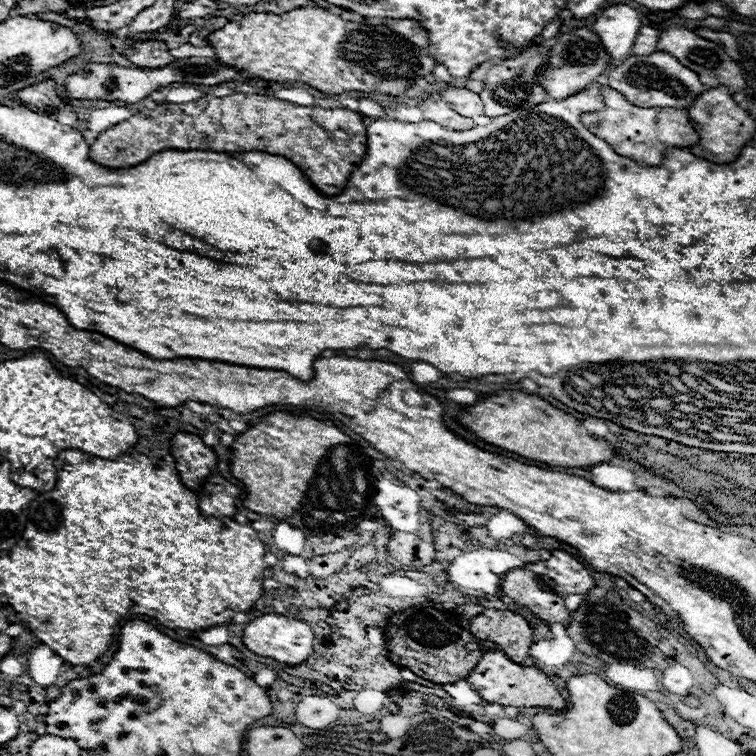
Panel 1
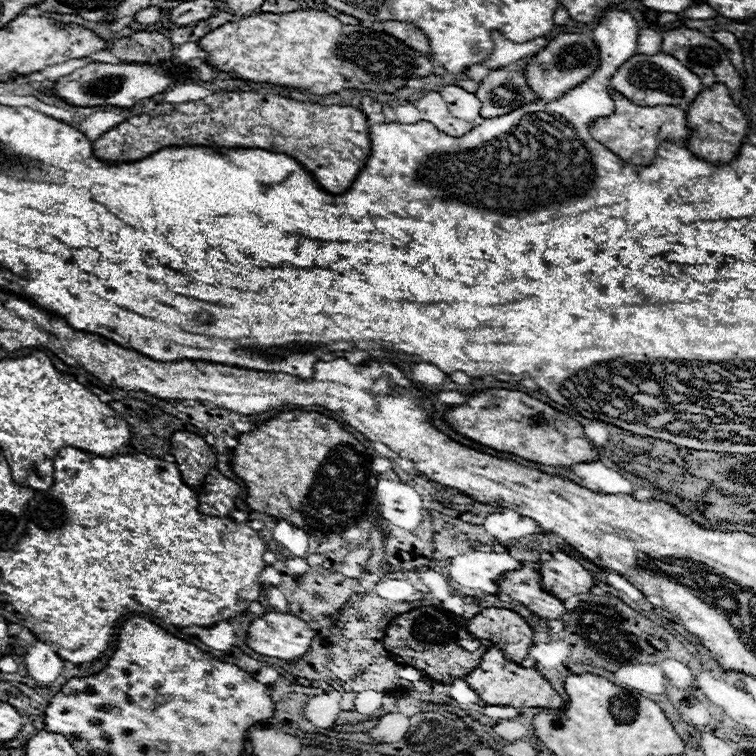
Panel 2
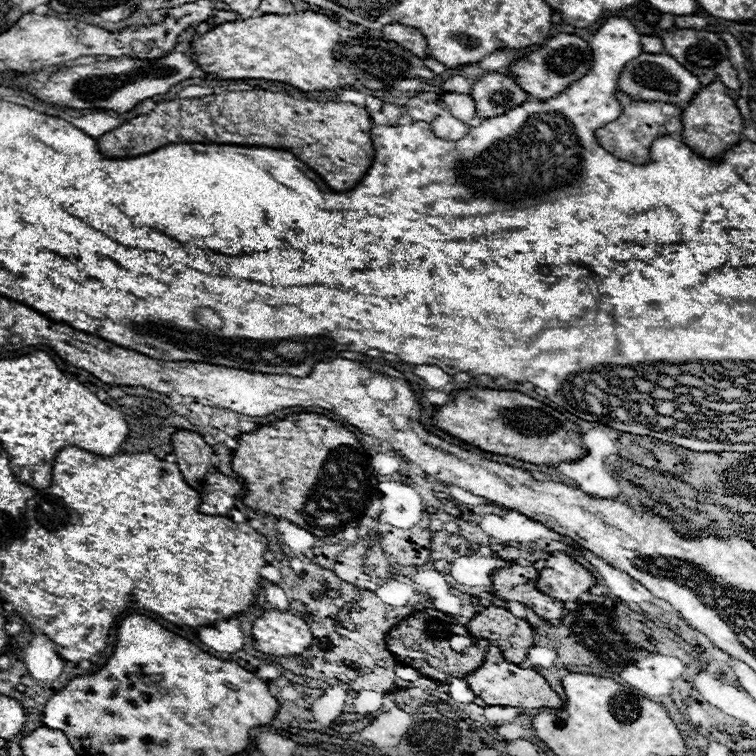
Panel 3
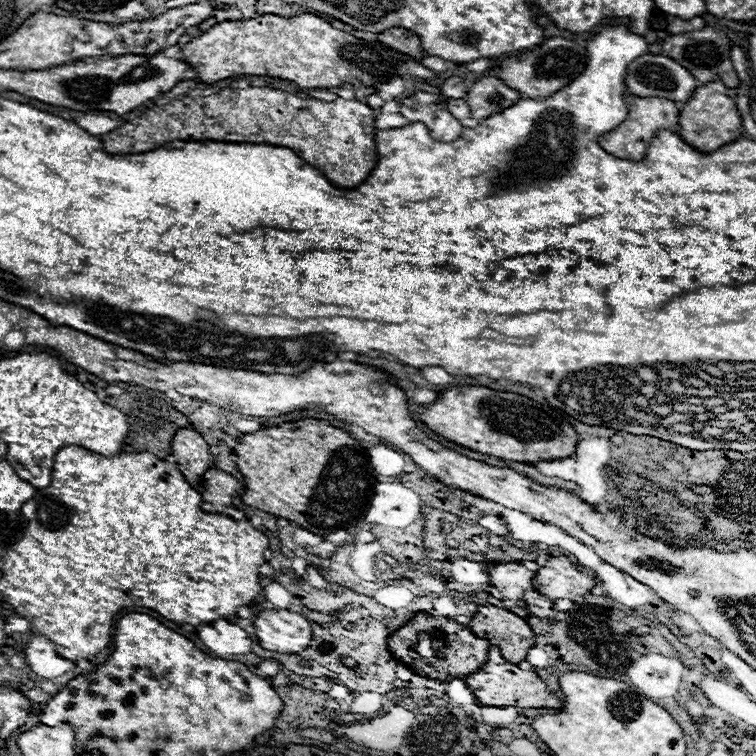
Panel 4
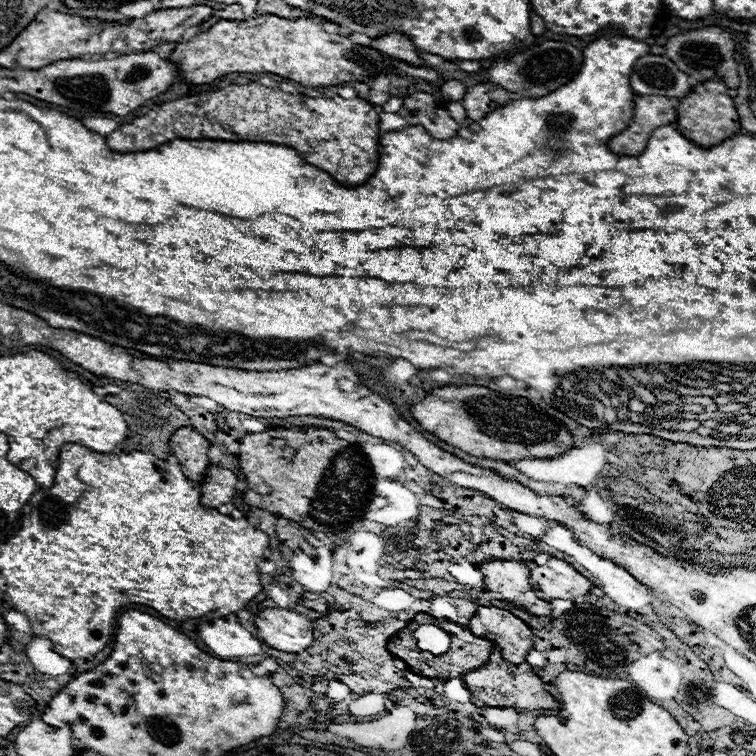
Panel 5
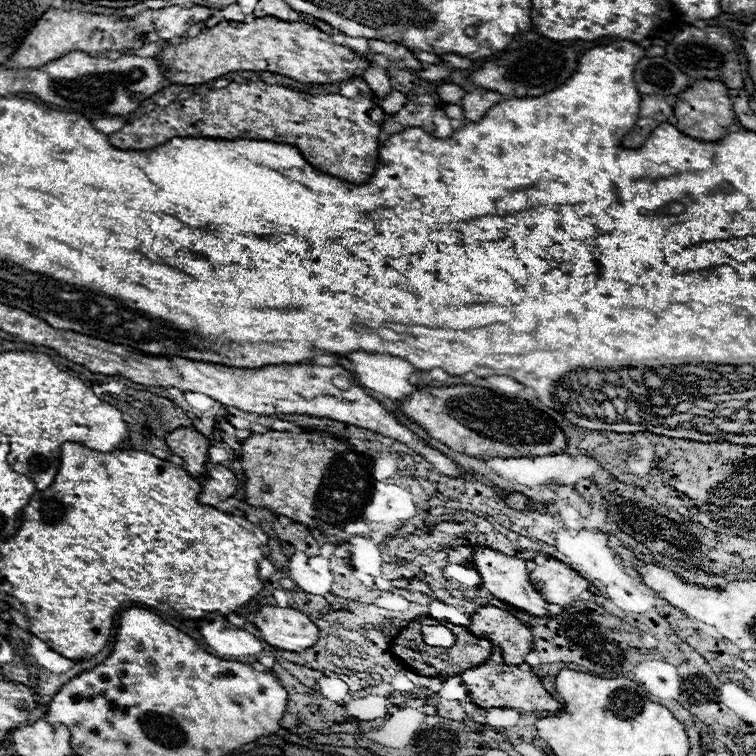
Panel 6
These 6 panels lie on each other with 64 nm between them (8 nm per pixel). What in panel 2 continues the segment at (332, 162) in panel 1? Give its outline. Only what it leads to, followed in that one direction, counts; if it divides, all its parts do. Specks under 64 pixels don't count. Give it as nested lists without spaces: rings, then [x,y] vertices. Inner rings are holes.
[[[216,92],[202,100],[182,104],[156,104],[150,114],[132,116],[130,120],[108,130],[94,142],[94,156],[104,162],[134,162],[166,146],[212,146],[212,148],[262,148],[296,158],[316,182],[330,194],[346,192],[370,156],[368,118],[360,108],[346,104],[322,106],[316,102],[296,102],[280,94],[260,92]]]

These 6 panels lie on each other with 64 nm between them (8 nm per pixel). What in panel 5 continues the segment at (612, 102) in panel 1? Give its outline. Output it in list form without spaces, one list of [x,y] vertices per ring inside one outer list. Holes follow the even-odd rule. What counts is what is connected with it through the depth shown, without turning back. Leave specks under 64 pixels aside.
[[[636,96],[634,106],[636,110],[630,128],[610,140],[610,150],[616,154],[638,156],[656,128],[676,124],[676,108],[670,98]]]

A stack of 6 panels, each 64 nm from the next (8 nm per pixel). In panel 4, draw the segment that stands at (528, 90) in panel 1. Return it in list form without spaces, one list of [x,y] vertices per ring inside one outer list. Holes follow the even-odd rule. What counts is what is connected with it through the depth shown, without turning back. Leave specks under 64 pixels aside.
[[[488,76],[488,78],[480,78],[466,94],[466,102],[470,106],[470,116],[474,120],[480,118],[488,118],[508,106],[512,106],[516,100],[520,100],[522,96],[508,88],[502,80]]]

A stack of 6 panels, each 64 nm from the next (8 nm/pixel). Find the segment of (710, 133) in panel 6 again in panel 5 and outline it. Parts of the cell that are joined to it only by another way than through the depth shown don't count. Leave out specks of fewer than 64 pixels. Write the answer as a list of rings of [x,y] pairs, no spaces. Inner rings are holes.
[[[700,82],[676,106],[678,132],[700,146],[716,146],[740,130],[740,118],[736,114],[734,102],[728,96],[728,88],[720,82]]]

